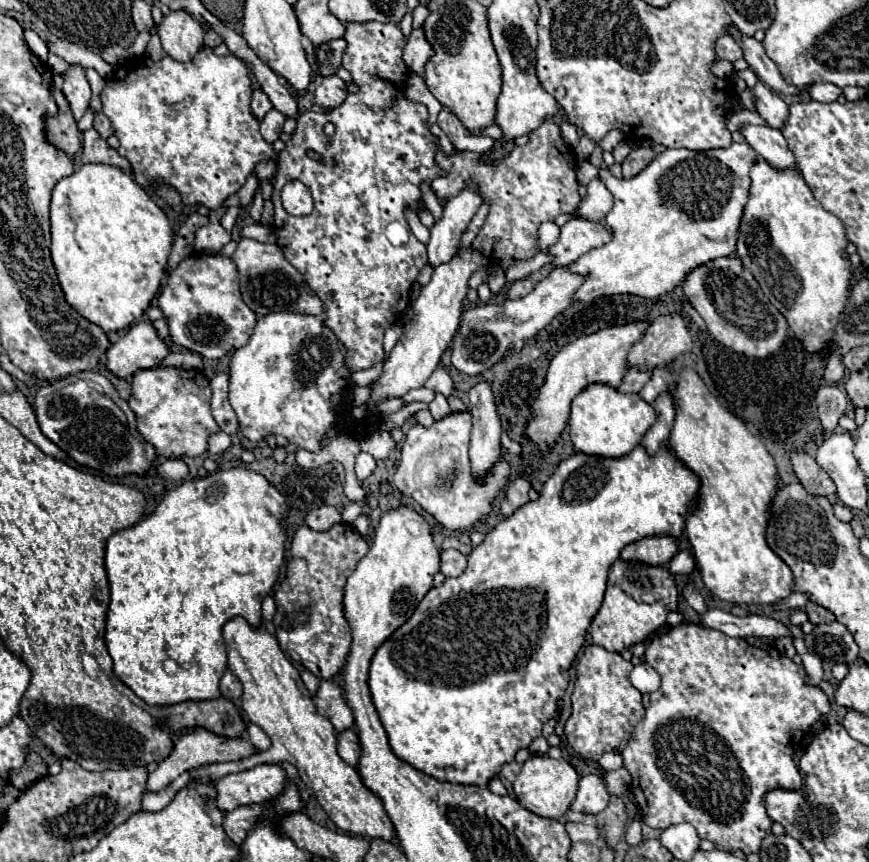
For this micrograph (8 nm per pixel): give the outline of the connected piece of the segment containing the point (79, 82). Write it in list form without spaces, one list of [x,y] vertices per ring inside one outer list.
[[[70,67],[70,71],[64,73],[62,93],[64,93],[66,101],[70,103],[74,119],[80,121],[84,111],[88,109],[88,103],[90,103],[90,97],[92,97],[90,85],[86,81],[86,75],[84,75],[82,67]]]

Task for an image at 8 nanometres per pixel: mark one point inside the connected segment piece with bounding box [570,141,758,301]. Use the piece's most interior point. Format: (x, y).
(681, 211)

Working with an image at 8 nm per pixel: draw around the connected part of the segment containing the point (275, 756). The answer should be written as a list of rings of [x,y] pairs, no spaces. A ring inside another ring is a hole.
[[[234,617],[224,623],[222,635],[228,649],[228,669],[242,681],[242,711],[248,715],[252,723],[262,727],[266,735],[272,739],[272,747],[268,751],[256,753],[240,763],[212,763],[194,769],[192,773],[184,773],[174,779],[162,791],[148,791],[142,799],[142,811],[160,811],[164,809],[192,777],[198,781],[220,779],[230,773],[238,773],[244,769],[252,769],[262,763],[292,763],[302,781],[314,789],[318,803],[330,815],[330,819],[348,833],[360,833],[370,839],[392,839],[394,827],[390,817],[384,811],[382,801],[362,783],[360,773],[344,763],[336,751],[336,731],[332,723],[318,715],[316,705],[312,703],[312,695],[302,683],[300,671],[286,659],[276,637],[266,631],[264,625],[252,627],[244,617]]]

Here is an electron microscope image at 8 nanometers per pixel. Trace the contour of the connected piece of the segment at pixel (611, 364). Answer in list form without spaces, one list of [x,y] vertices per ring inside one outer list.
[[[636,319],[624,325],[610,325],[604,329],[598,329],[596,333],[590,335],[582,335],[576,341],[564,345],[556,357],[552,359],[550,367],[548,367],[548,375],[546,375],[546,383],[540,389],[540,395],[532,407],[532,419],[528,423],[526,435],[542,449],[542,451],[550,451],[552,445],[556,443],[556,439],[560,437],[566,421],[568,421],[568,413],[570,413],[570,403],[572,399],[588,385],[588,383],[608,383],[612,387],[618,387],[624,379],[624,375],[628,373],[630,365],[628,365],[628,353],[632,349],[632,345],[636,345],[646,329],[650,327],[650,319]]]

